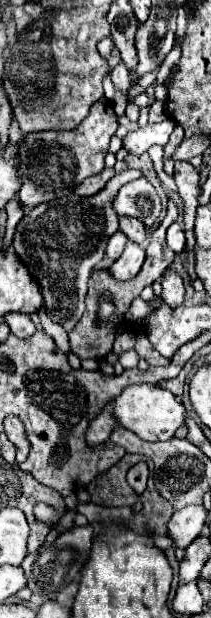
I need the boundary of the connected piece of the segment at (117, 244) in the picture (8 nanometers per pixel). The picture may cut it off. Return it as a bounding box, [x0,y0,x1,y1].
[107,230,127,260]

